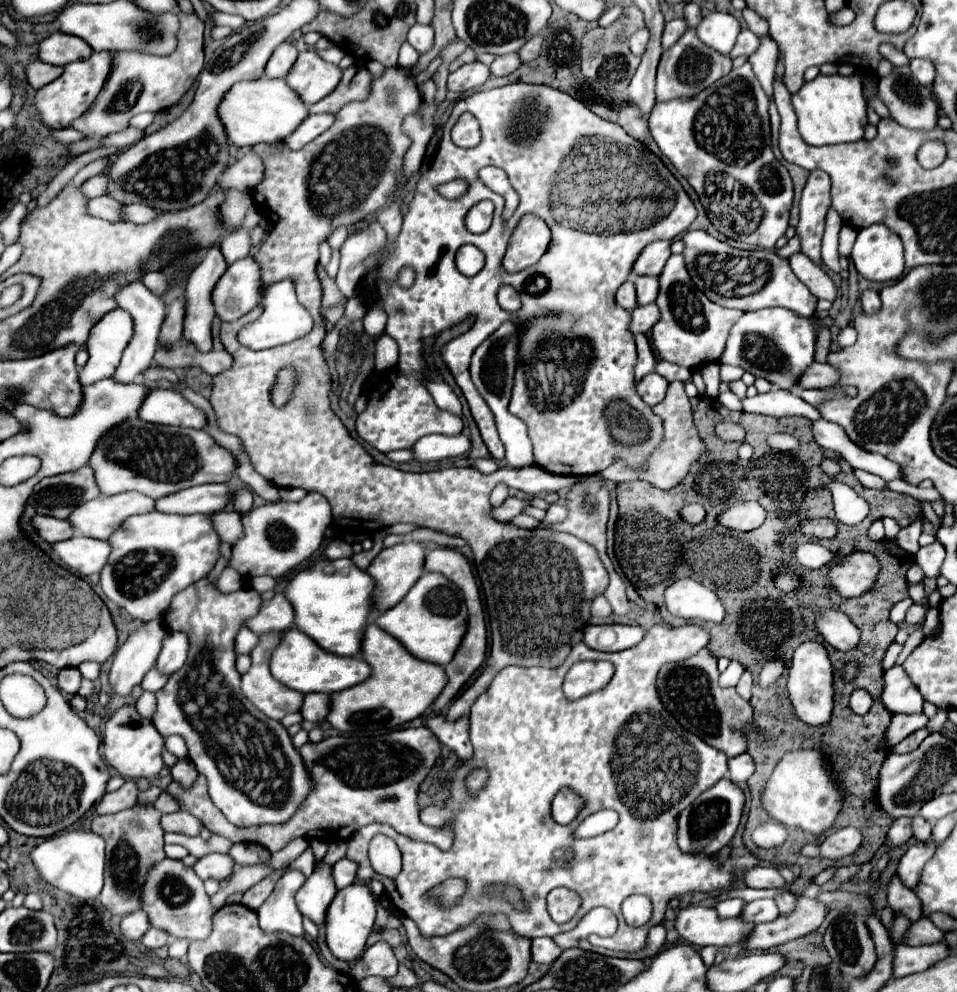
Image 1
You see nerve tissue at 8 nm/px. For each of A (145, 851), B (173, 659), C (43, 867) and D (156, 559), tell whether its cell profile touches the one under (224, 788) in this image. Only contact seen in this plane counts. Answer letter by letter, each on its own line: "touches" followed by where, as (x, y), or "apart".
A: apart
B: touches (187, 652)
C: apart
D: touches (181, 591)

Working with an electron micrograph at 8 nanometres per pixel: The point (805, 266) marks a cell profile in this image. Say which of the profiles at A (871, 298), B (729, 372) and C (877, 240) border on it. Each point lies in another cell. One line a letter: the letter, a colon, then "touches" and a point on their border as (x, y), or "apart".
A: apart
B: apart
C: apart

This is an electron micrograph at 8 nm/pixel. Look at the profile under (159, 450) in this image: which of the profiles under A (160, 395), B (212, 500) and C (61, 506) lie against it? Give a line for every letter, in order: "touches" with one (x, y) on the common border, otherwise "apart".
A: touches (168, 425)
B: touches (190, 487)
C: touches (94, 479)

